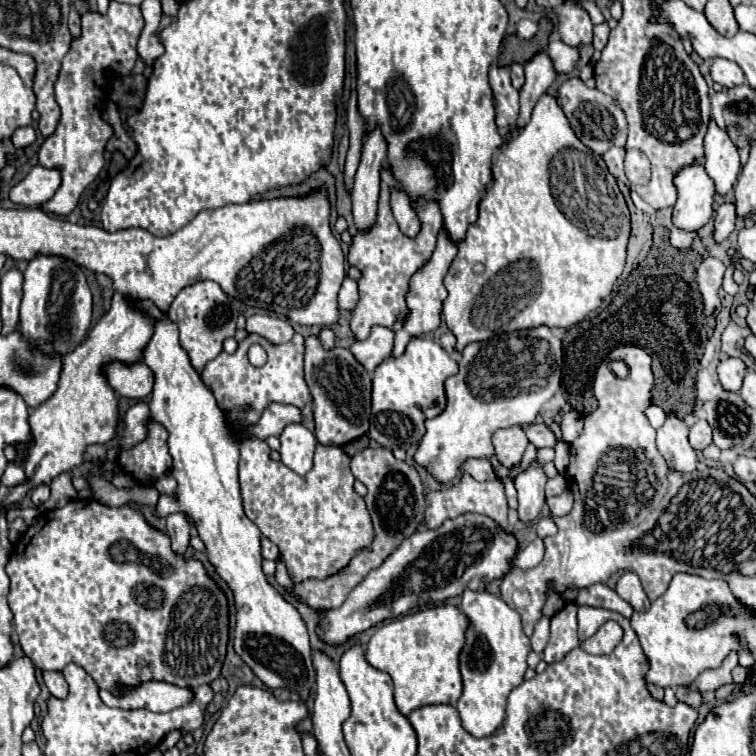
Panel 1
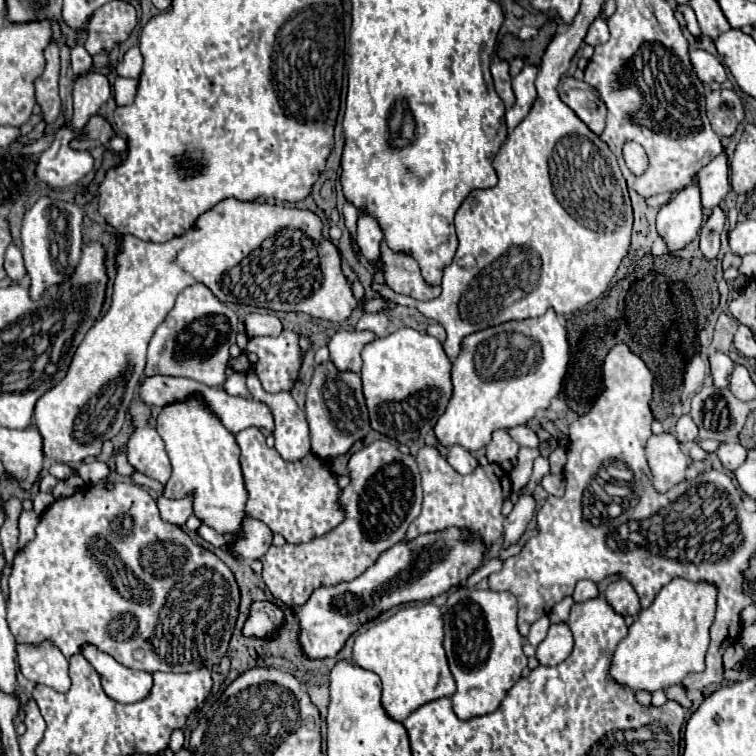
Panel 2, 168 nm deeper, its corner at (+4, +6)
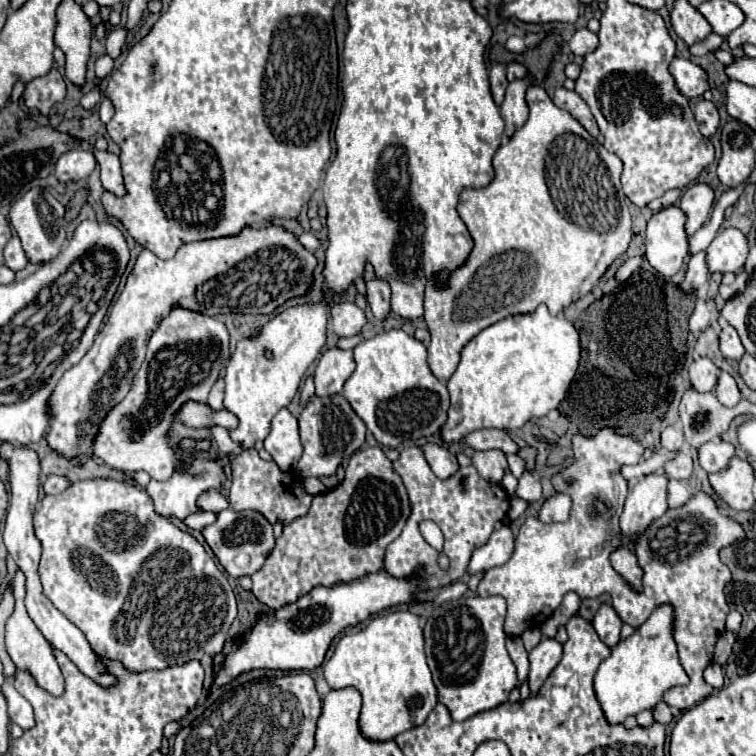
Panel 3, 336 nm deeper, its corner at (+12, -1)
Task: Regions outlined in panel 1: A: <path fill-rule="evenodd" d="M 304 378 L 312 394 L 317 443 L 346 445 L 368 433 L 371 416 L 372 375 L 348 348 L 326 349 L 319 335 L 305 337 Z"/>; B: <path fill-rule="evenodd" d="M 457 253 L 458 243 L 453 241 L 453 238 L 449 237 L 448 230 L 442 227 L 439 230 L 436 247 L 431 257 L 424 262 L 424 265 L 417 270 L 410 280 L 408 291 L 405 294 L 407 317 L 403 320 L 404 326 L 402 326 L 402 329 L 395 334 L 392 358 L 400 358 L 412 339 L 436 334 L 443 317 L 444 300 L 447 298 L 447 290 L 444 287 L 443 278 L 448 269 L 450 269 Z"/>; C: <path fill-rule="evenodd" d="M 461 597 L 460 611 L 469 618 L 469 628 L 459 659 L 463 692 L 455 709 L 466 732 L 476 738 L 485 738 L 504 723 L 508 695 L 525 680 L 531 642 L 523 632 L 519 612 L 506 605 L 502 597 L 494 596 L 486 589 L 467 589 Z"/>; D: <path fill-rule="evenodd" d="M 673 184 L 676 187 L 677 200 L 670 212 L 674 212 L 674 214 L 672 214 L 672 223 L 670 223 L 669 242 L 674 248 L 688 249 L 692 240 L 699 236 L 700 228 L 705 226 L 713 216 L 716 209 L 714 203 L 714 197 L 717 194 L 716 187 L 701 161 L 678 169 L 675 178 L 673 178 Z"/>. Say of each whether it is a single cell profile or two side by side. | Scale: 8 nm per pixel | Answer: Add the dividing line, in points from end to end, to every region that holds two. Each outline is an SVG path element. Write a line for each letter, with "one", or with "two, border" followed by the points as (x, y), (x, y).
A: one
B: one
C: one
D: two, border (671, 226), (685, 229), (698, 231)

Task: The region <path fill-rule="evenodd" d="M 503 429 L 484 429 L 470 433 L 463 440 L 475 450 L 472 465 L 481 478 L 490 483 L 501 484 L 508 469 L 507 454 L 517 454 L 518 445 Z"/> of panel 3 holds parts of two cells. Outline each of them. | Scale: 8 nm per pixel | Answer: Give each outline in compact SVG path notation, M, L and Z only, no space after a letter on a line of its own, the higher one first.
M484 429L470 433L463 440L475 451L500 449L504 454L517 454L518 445L503 429Z
M488 449L475 451L471 460L481 478L501 484L505 470L508 469L506 457L507 454L500 449Z

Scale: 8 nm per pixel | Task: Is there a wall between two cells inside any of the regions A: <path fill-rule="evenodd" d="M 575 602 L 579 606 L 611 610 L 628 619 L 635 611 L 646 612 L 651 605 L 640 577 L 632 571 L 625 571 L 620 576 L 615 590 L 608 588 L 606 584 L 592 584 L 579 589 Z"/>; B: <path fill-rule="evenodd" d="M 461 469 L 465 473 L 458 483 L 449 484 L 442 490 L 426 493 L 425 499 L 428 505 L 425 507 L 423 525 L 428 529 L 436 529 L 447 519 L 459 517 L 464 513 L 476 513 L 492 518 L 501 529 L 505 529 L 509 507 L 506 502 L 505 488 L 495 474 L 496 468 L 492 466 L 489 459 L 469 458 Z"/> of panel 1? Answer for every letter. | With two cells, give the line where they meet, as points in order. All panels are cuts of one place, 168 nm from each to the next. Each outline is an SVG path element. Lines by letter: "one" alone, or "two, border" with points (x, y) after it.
A: two, border (615, 590), (625, 601), (635, 610)
B: two, border (465, 473), (479, 480), (497, 478)

